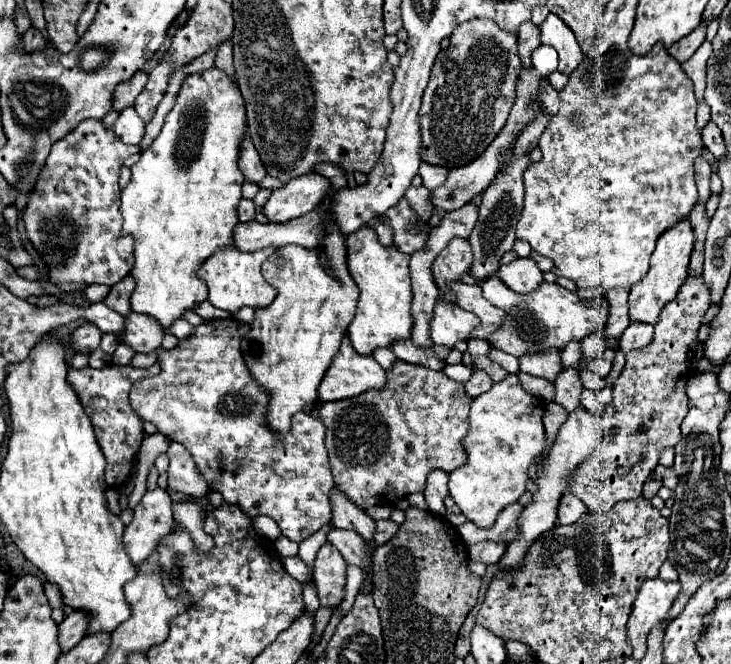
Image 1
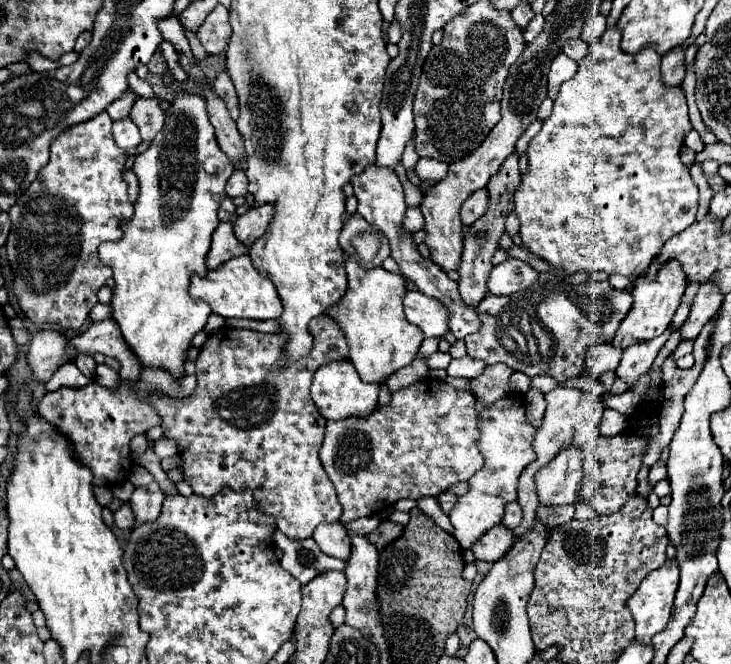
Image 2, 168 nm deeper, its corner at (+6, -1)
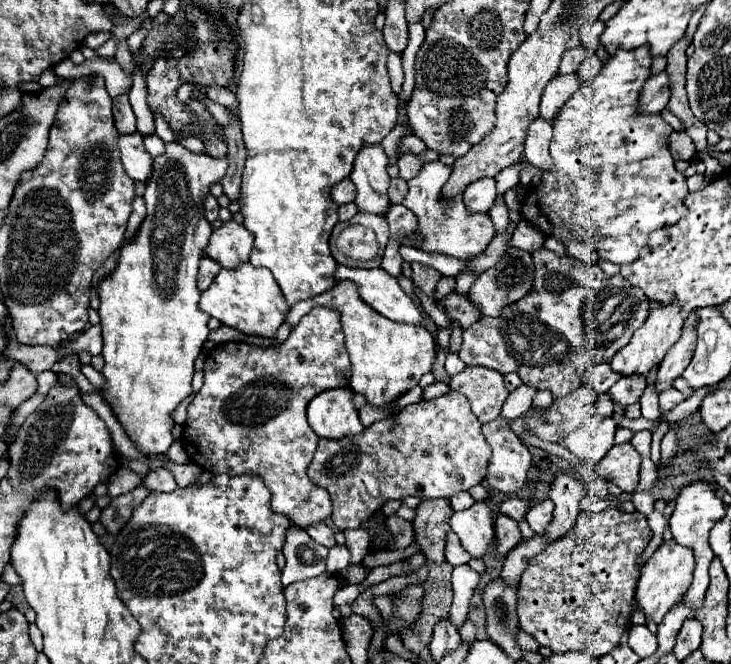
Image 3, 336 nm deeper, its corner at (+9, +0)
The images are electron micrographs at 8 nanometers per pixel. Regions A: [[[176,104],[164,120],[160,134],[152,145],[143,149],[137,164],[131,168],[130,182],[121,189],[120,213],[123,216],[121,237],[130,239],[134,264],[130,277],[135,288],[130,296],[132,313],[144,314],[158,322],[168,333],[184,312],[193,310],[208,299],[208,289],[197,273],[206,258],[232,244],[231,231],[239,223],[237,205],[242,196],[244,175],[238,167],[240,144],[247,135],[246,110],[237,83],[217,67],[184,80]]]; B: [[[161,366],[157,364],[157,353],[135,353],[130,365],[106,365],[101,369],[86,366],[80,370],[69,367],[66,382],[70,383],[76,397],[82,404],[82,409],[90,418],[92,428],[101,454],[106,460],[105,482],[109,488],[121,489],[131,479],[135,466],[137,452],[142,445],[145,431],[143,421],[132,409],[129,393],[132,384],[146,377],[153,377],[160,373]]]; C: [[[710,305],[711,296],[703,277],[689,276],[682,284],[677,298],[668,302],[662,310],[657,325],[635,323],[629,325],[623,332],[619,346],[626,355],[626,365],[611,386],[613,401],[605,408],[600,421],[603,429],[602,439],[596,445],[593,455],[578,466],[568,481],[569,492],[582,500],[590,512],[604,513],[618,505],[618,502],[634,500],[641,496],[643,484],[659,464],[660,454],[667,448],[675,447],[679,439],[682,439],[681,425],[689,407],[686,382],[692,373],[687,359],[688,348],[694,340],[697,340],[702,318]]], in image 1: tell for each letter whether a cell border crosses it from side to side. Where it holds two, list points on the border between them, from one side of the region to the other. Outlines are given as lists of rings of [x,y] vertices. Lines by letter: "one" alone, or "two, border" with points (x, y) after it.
A: one
B: two, border (156, 363), (143, 368), (130, 365)
C: two, border (653, 326), (652, 341), (644, 348), (633, 350), (626, 355)

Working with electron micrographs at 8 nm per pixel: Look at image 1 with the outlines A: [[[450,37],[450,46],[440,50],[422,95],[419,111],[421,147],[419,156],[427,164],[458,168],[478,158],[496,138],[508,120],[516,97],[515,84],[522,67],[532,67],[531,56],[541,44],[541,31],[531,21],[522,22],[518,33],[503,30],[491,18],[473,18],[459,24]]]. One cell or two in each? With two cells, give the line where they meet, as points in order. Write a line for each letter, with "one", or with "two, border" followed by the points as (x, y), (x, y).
A: two, border (517, 33), (518, 60), (523, 66)

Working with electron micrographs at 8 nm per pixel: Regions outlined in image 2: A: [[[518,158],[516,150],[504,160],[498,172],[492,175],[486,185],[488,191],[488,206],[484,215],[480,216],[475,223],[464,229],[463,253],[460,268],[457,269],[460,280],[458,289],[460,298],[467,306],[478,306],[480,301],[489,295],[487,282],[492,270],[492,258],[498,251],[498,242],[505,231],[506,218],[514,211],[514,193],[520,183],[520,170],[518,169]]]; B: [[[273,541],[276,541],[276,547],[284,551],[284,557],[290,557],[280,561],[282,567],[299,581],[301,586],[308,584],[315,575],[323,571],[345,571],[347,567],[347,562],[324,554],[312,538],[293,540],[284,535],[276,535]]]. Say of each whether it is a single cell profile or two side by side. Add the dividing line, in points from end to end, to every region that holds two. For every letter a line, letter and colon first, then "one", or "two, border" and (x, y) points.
A: one
B: one

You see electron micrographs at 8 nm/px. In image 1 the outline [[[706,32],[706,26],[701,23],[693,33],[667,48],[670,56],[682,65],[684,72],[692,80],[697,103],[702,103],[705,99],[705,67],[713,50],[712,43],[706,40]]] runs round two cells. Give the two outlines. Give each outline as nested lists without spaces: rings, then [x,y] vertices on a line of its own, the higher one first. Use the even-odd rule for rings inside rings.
[[[701,23],[697,29],[694,29],[693,33],[687,34],[685,38],[678,40],[670,48],[667,48],[668,53],[680,65],[684,64],[684,62],[690,60],[696,50],[706,41],[706,32],[706,26]]]
[[[706,40],[690,60],[684,62],[682,68],[693,82],[693,89],[697,103],[702,103],[705,99],[705,84],[706,84],[706,64],[708,58],[712,54],[712,43]]]

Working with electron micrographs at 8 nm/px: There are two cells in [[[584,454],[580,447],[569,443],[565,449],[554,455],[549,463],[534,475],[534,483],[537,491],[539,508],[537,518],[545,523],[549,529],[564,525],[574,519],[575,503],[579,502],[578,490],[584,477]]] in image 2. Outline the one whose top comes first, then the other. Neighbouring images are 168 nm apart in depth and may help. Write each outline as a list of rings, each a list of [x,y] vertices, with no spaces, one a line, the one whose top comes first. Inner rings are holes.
[[[569,443],[534,475],[539,506],[579,502],[577,493],[584,473],[582,449]]]
[[[574,504],[557,506],[539,506],[537,508],[537,518],[545,523],[549,529],[564,525],[574,519]]]

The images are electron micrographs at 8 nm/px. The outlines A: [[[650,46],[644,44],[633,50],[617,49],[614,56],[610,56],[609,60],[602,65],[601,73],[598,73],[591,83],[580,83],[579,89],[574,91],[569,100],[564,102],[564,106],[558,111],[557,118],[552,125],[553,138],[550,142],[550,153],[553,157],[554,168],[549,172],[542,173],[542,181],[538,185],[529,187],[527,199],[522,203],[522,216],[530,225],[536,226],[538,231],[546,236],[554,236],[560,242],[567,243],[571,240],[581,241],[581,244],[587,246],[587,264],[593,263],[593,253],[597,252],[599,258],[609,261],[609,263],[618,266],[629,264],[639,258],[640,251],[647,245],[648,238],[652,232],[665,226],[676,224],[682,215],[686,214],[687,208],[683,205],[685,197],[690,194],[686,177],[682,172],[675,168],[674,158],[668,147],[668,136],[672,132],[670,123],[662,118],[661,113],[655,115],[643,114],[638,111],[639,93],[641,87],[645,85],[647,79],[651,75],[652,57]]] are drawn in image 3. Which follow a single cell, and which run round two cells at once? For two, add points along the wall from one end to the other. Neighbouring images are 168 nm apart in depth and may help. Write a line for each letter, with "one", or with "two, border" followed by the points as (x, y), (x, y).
A: one

